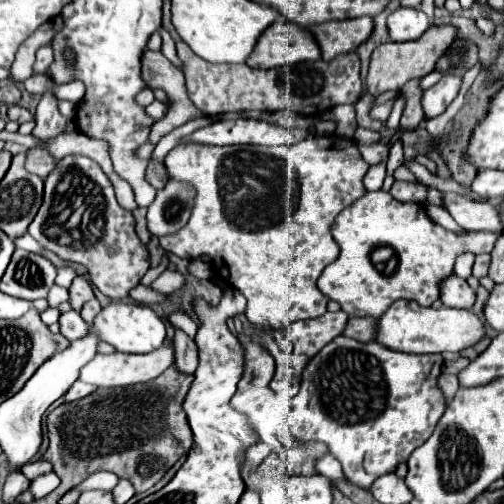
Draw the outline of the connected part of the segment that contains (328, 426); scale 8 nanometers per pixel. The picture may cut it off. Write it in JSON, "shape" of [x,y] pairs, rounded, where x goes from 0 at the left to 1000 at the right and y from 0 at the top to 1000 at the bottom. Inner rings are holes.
{"shape":[[[675,665],[639,688],[599,736],[595,780],[579,792],[579,863],[599,875],[647,879],[655,899],[679,919],[687,950],[730,974],[750,946],[782,938],[786,927],[806,919],[813,899],[857,863],[881,819],[881,784],[865,764],[877,724],[881,712],[869,700],[810,704],[746,677],[714,681]]]}

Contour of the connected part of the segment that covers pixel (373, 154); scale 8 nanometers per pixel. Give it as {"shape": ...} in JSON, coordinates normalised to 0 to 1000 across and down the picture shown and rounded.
{"shape":[[[758,276],[758,280],[754,280],[754,284],[746,284],[746,288],[714,288],[714,284],[710,284],[710,292],[714,292],[718,312],[726,315],[726,323],[730,323],[730,327],[746,327],[746,323],[754,323],[754,319],[770,308],[766,276]]]}

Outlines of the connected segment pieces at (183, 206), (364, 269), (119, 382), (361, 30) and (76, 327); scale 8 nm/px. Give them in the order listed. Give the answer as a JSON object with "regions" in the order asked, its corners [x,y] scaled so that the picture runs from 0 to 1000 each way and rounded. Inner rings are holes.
{"regions":[[[[333,359],[294,415],[294,458],[310,470],[321,470],[365,450],[377,431],[381,399],[385,375],[377,367]]],[[[762,379],[726,383],[706,403],[687,411],[671,435],[663,438],[663,474],[675,486],[675,510],[655,522],[639,546],[631,550],[631,573],[651,589],[675,601],[679,617],[694,629],[750,629],[766,609],[786,593],[817,593],[829,597],[837,609],[853,609],[873,589],[873,562],[877,554],[901,546],[901,518],[913,502],[972,504],[988,470],[996,462],[968,458],[921,458],[915,464],[897,462],[869,442],[861,442],[833,403],[798,403],[774,391]]],[[[325,685],[290,704],[194,700],[179,720],[171,720],[159,732],[155,752],[190,768],[250,768],[313,748],[341,720],[345,720],[345,692]]],[[[690,38],[679,46],[639,46],[639,54],[615,58],[639,97],[639,117],[663,117],[671,109],[706,101],[742,65],[742,38]]],[[[155,617],[123,621],[115,641],[119,641],[119,661],[131,665],[131,673],[159,673],[175,657],[175,641],[159,629]]]]}

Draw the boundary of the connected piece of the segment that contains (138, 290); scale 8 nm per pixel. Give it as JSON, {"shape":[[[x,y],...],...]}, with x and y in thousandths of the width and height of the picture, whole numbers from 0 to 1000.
{"shape":[[[270,565],[262,577],[258,577],[258,589],[274,601],[290,601],[290,605],[302,605],[302,601],[325,601],[333,593],[333,585],[302,573],[302,569],[286,569],[286,565]]]}

